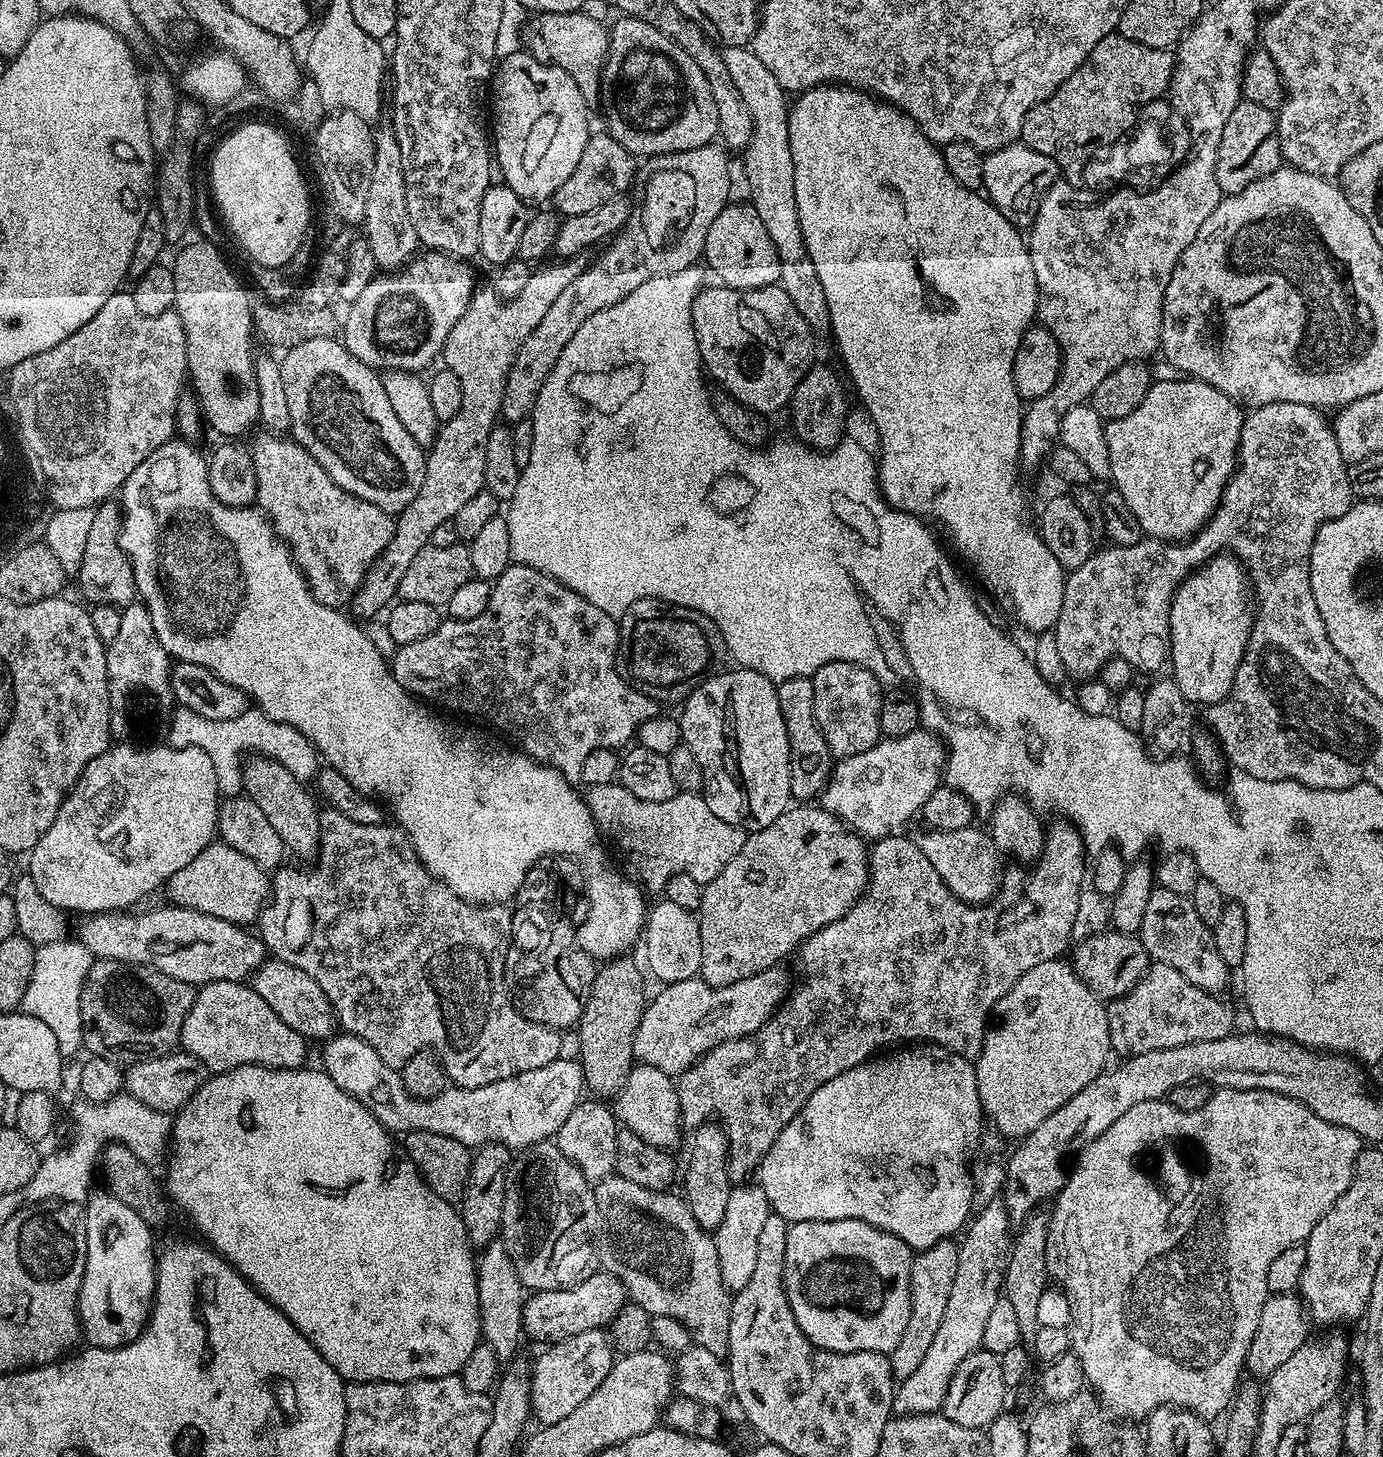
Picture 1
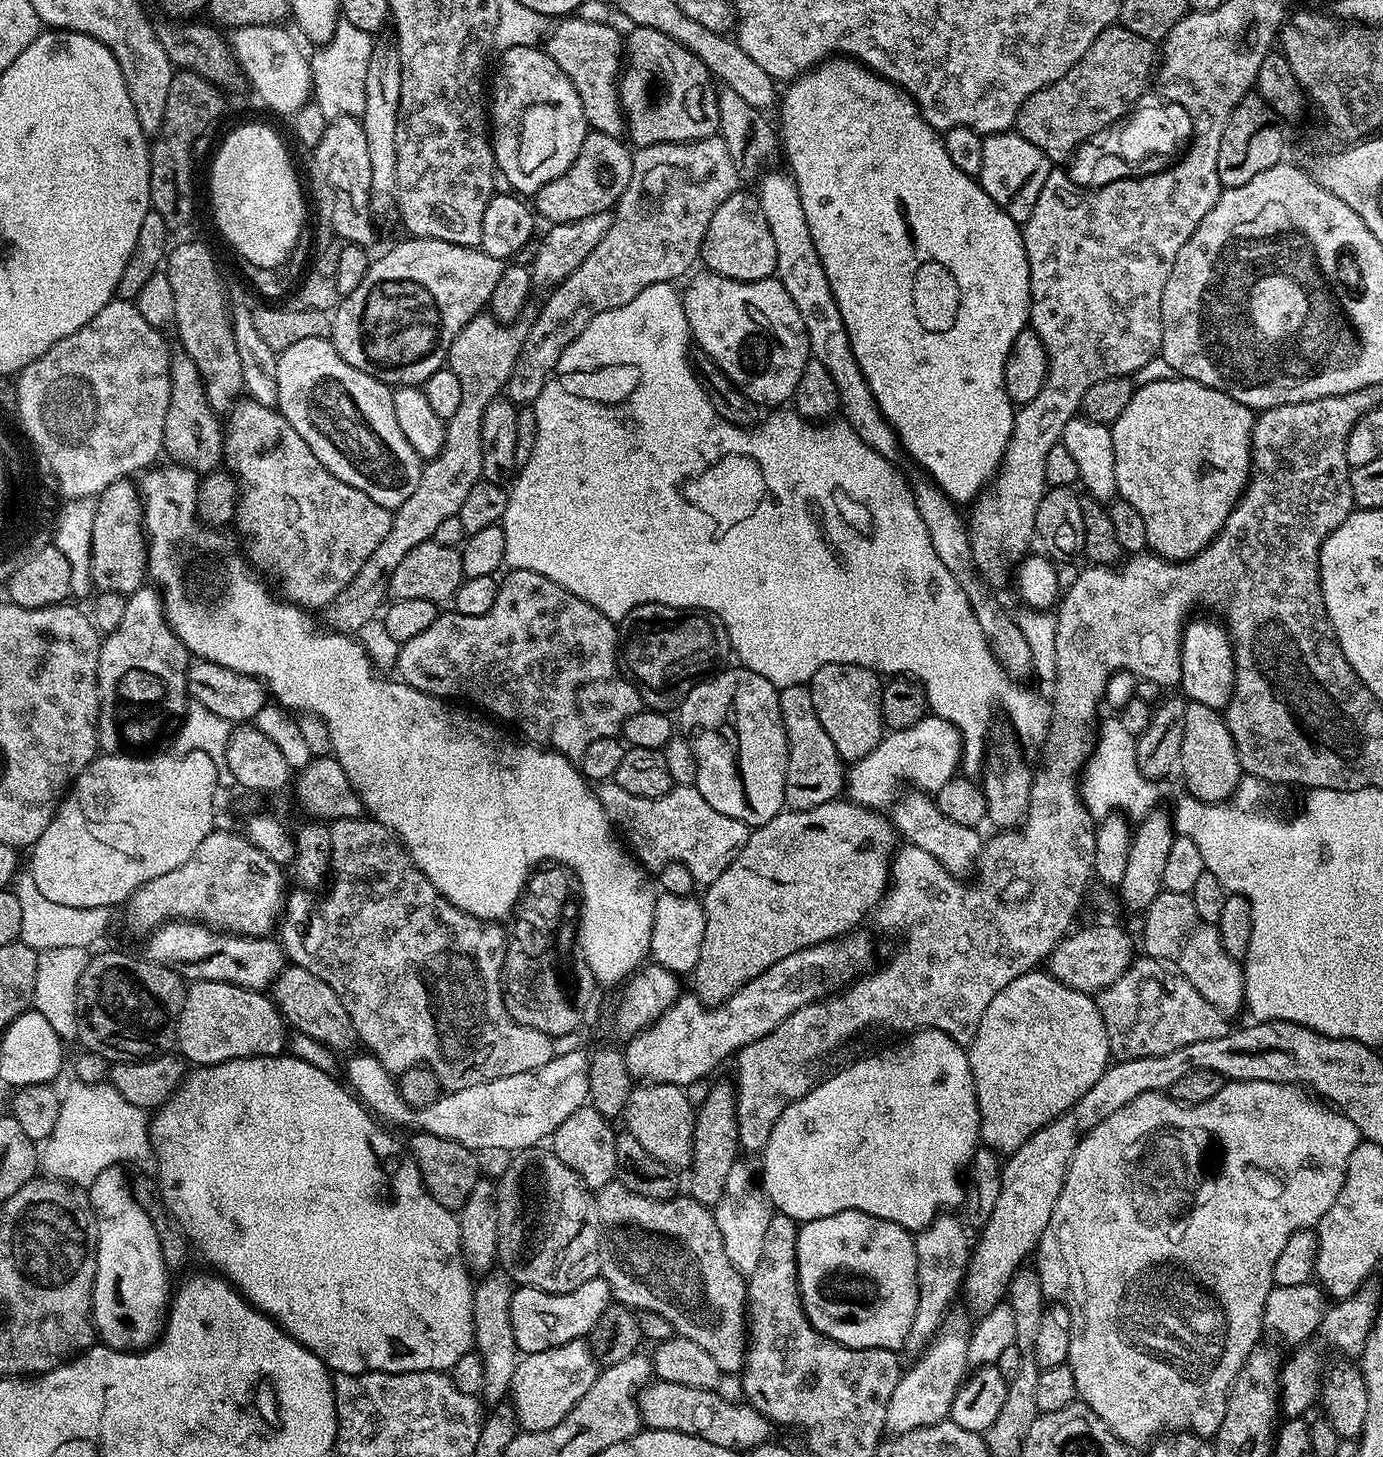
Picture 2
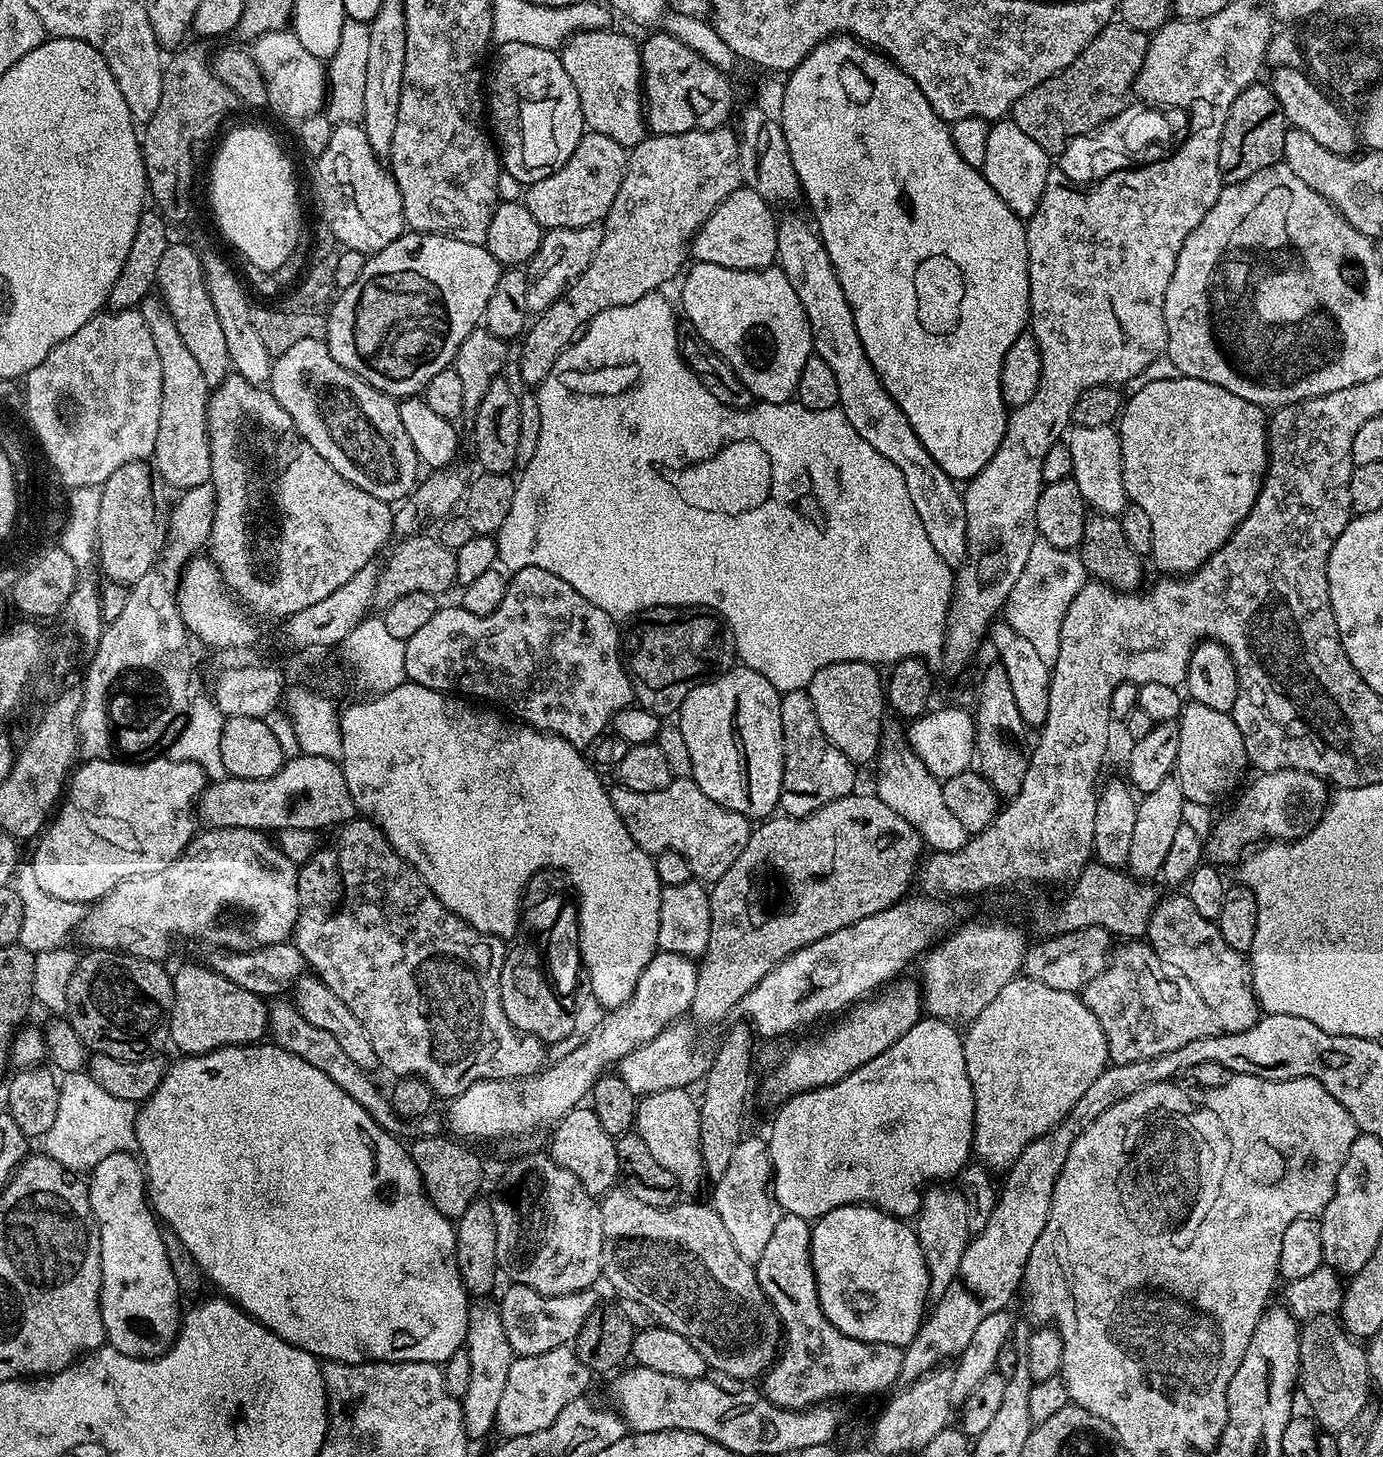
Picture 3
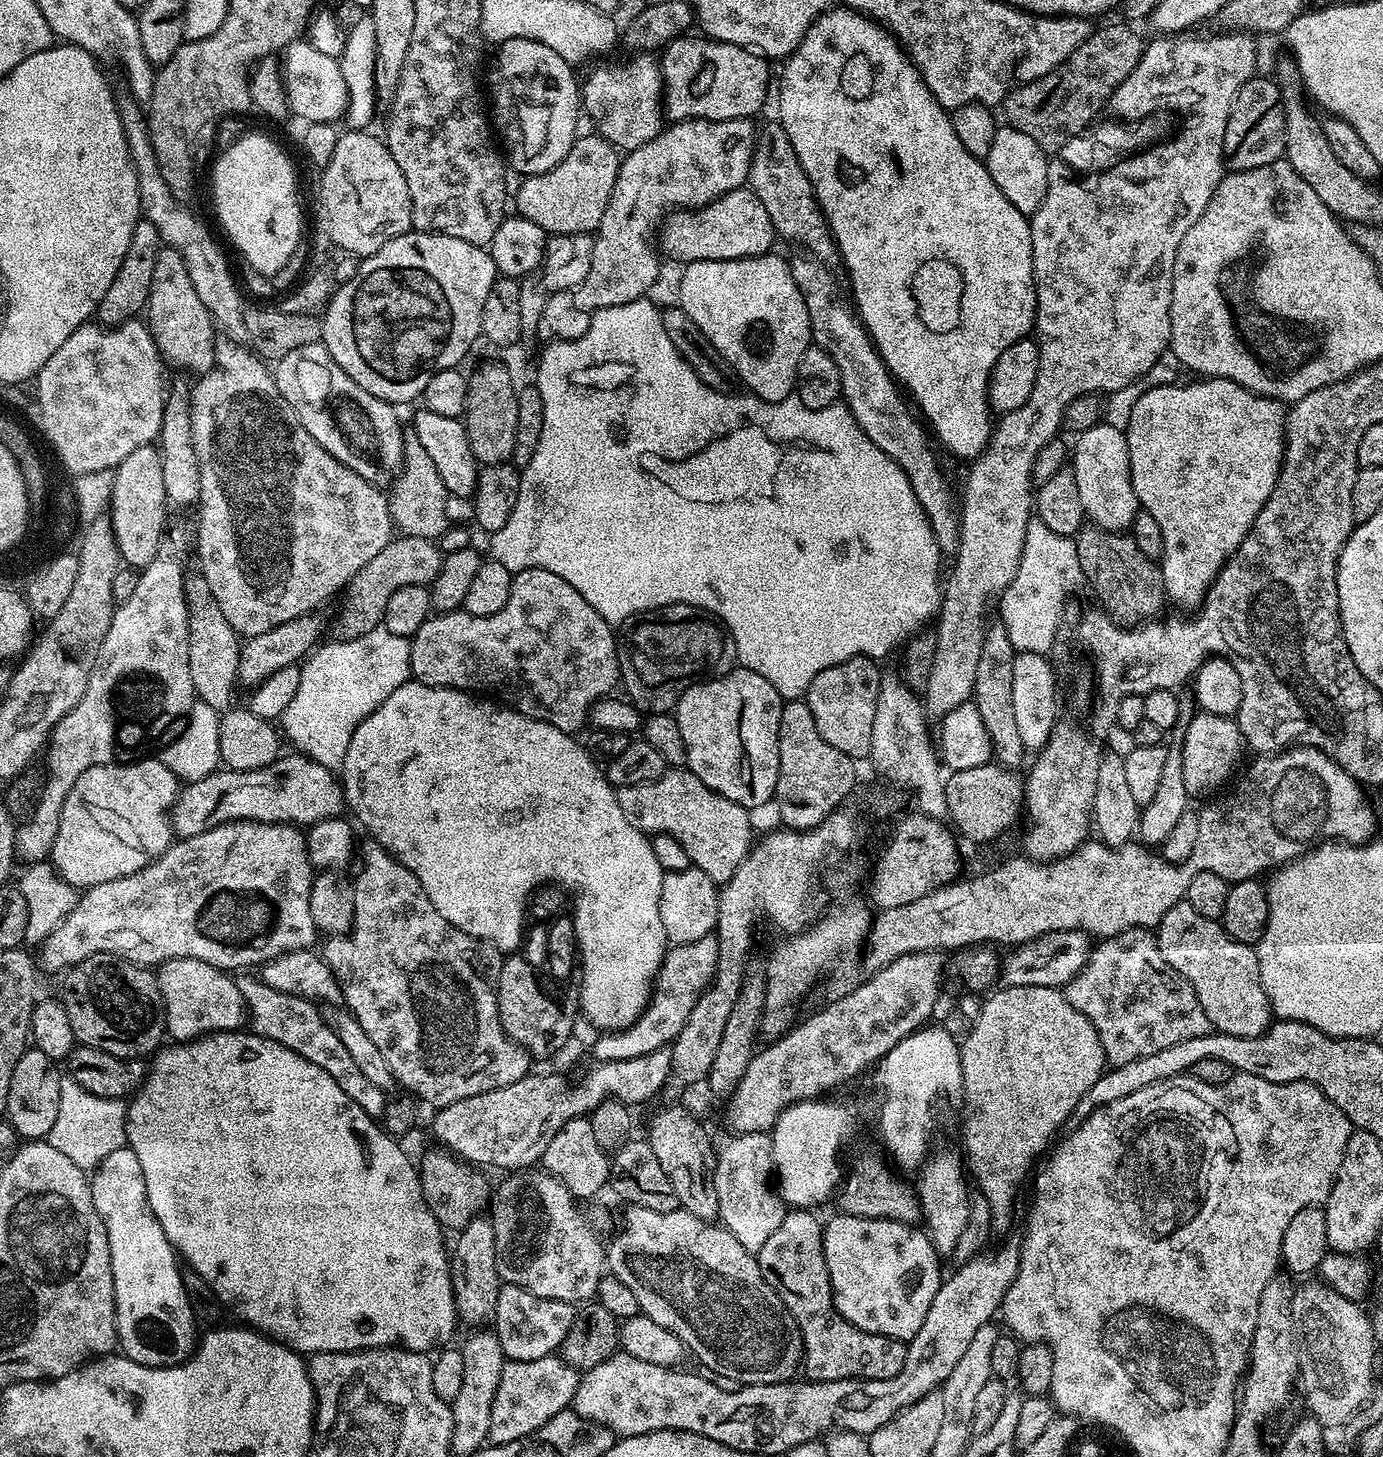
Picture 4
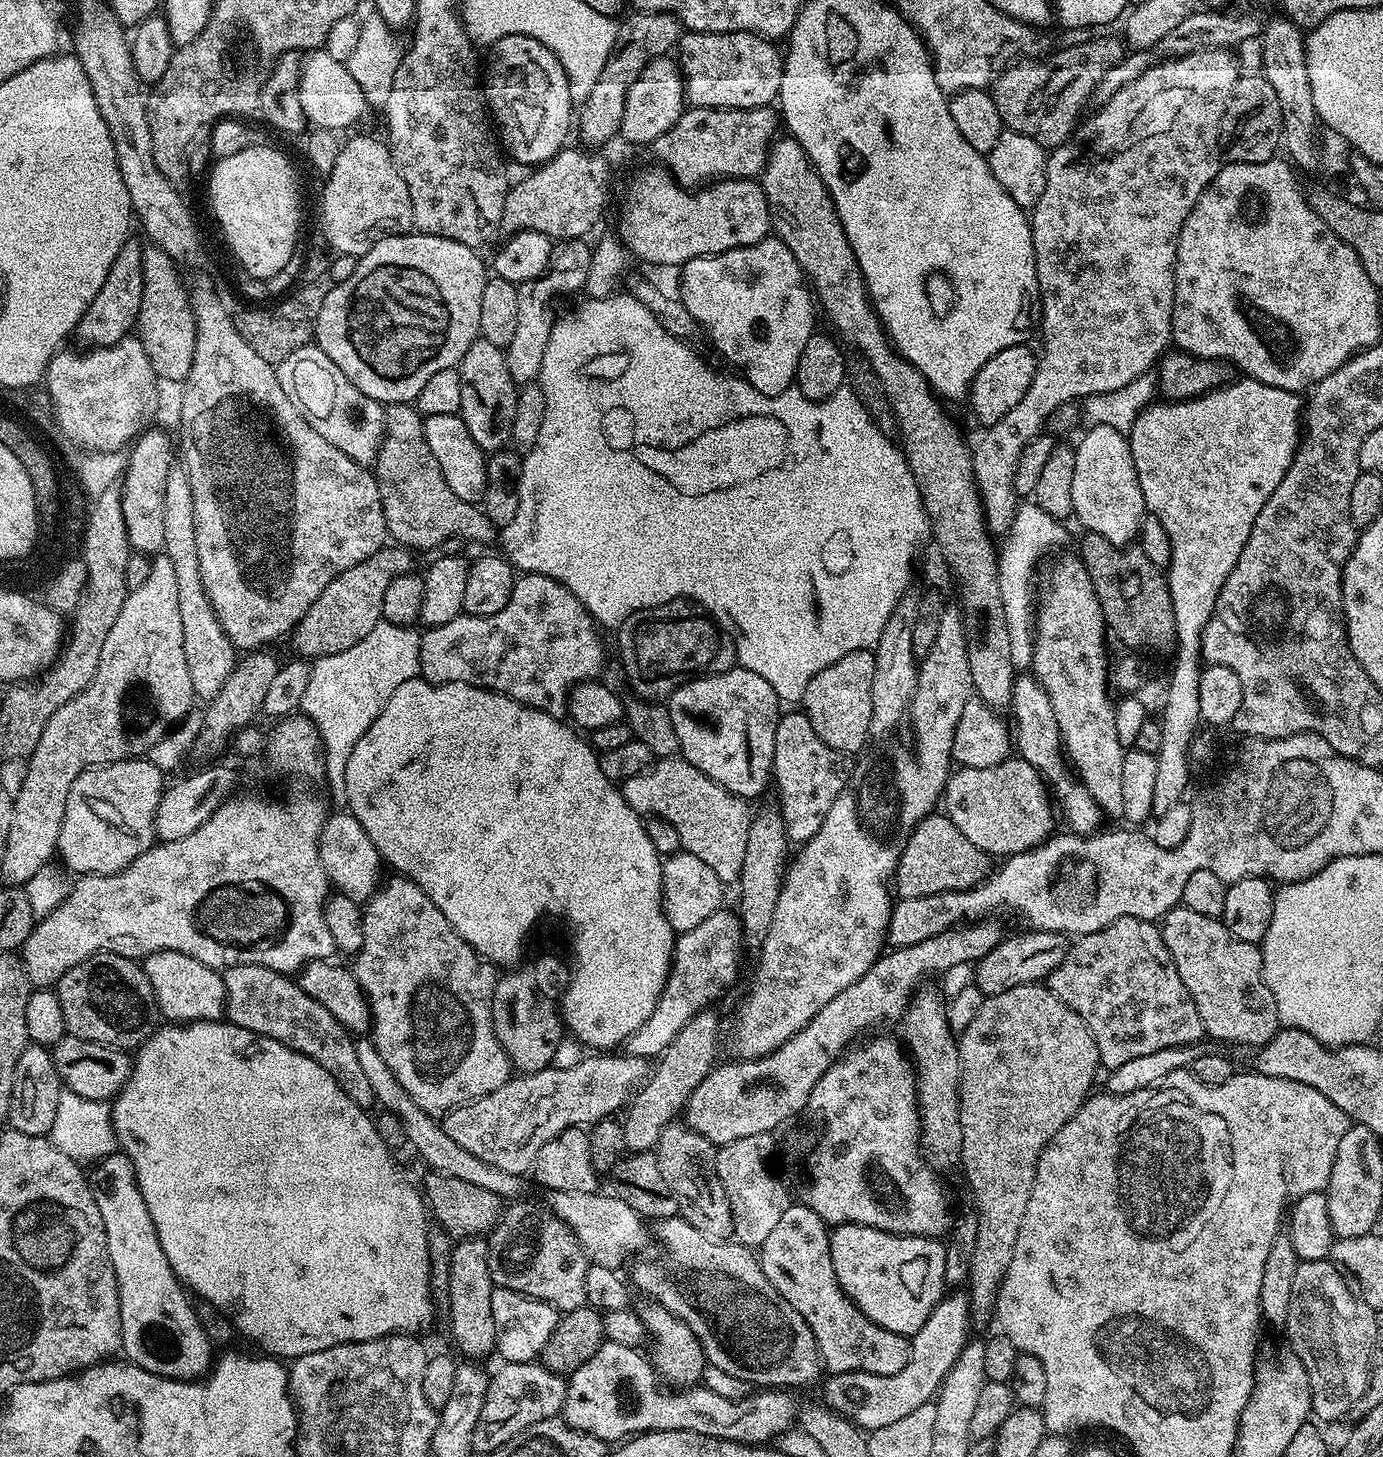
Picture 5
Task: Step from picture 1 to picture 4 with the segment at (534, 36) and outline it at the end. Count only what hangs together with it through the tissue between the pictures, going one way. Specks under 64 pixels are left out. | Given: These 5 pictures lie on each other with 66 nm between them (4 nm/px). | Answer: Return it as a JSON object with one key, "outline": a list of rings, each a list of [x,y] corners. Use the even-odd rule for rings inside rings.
{"outline":[[[636,54],[625,64],[620,64],[617,68],[611,68],[608,64],[600,64],[588,77],[583,77],[580,84],[580,99],[585,113],[588,112],[596,119],[595,131],[603,136],[605,140],[612,143],[612,147],[621,153],[627,154],[638,150],[650,138],[654,138],[666,127],[666,113],[664,111],[664,79],[660,73],[659,63],[655,59],[651,60],[651,55]]]}

